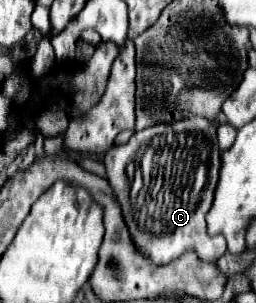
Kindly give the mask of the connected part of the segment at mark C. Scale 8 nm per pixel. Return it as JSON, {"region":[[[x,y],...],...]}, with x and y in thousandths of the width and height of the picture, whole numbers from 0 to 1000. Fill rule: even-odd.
{"region":[[[746,383],[699,403],[668,403],[668,409],[605,409],[590,422],[543,429],[527,436],[496,475],[480,482],[441,482],[418,515],[410,515],[410,554],[418,554],[418,594],[473,673],[480,713],[488,713],[488,739],[504,752],[512,792],[527,805],[527,818],[559,838],[582,845],[605,871],[652,871],[684,851],[699,851],[723,832],[770,832],[770,845],[785,845],[785,858],[832,858],[848,865],[871,838],[879,838],[879,785],[871,779],[816,779],[801,759],[801,706],[824,686],[832,667],[832,634],[855,594],[855,475],[848,475],[848,403],[801,396],[785,383]],[[551,515],[559,528],[598,528],[590,541],[590,574],[559,568],[559,620],[543,627],[535,653],[512,653],[512,607],[496,587],[496,521],[535,521]]]}

